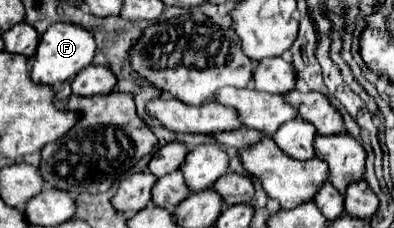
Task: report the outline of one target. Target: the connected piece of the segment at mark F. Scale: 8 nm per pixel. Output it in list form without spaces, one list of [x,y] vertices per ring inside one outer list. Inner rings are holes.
[[[57,22],[39,40],[37,52],[31,60],[31,70],[29,70],[31,80],[35,84],[43,84],[43,86],[55,86],[55,84],[73,80],[73,76],[79,70],[83,70],[85,66],[91,64],[93,54],[95,54],[95,40],[93,40],[93,36],[89,36],[89,32],[81,30],[81,26],[75,26],[75,24]]]

